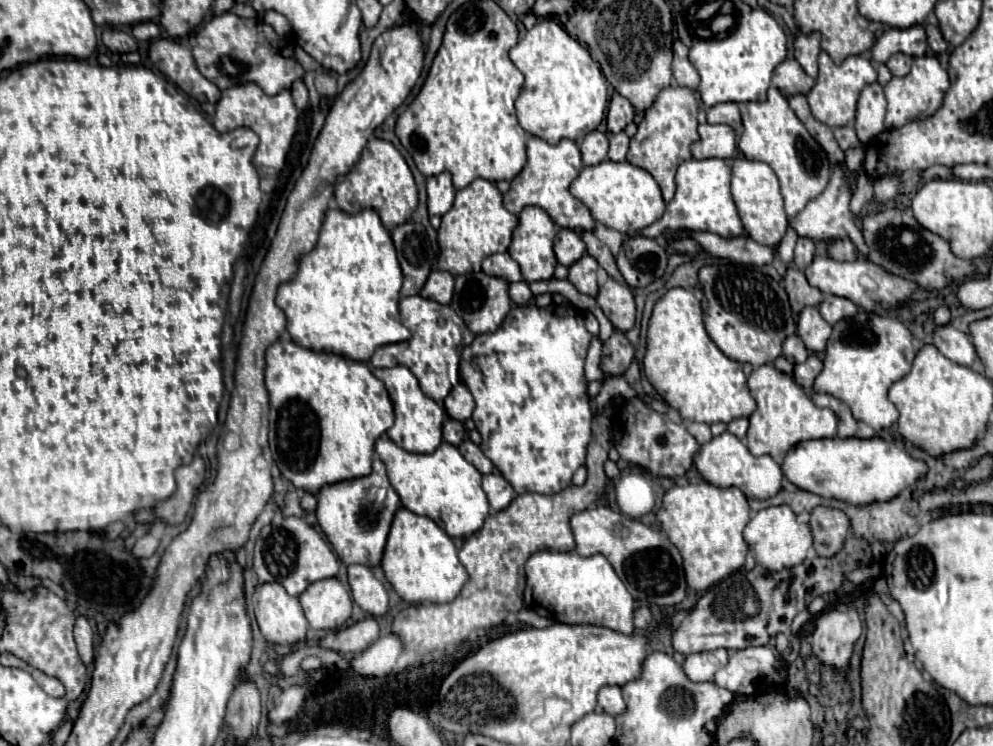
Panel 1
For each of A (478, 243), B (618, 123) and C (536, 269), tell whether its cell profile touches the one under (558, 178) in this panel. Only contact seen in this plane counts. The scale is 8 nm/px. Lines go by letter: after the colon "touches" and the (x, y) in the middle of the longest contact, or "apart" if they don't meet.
A: touches (505, 207)
B: apart
C: touches (543, 209)

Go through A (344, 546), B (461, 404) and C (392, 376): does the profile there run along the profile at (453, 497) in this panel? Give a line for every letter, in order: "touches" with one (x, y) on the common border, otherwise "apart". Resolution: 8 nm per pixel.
A: touches (389, 480)
B: apart
C: touches (409, 450)

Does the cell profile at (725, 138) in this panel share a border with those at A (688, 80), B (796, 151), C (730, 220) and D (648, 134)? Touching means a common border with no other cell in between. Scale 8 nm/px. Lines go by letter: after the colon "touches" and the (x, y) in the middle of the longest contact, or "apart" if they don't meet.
A: apart
B: touches (736, 144)
C: touches (710, 157)
D: touches (695, 142)

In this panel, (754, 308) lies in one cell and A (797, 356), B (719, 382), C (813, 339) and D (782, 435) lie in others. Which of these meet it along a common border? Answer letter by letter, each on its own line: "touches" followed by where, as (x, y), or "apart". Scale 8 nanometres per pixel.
A: touches (785, 339)
B: touches (713, 340)
C: touches (796, 325)
D: touches (763, 364)

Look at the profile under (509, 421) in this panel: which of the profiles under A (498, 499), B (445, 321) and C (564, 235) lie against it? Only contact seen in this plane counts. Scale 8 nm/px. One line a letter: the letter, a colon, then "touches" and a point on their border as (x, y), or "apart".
A: touches (507, 481)
B: touches (460, 357)
C: apart

